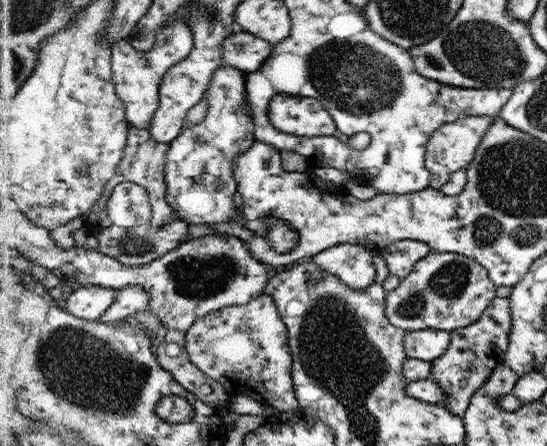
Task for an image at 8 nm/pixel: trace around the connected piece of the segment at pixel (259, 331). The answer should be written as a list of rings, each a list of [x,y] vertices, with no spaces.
[[[262,293],[245,305],[234,305],[208,315],[188,331],[187,343],[193,363],[200,367],[209,380],[224,383],[233,397],[249,396],[253,400],[276,407],[279,413],[300,408],[295,384],[292,382],[293,359],[287,326],[272,295]]]

